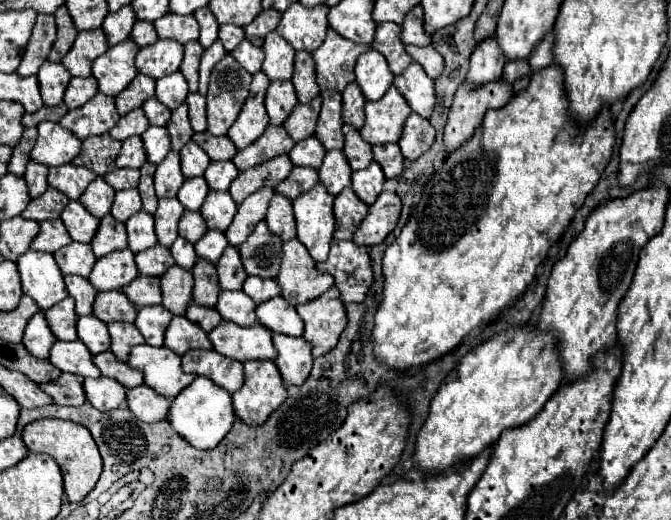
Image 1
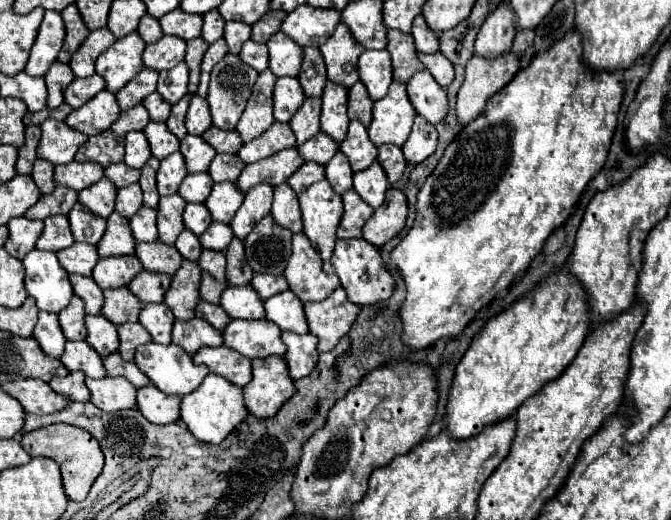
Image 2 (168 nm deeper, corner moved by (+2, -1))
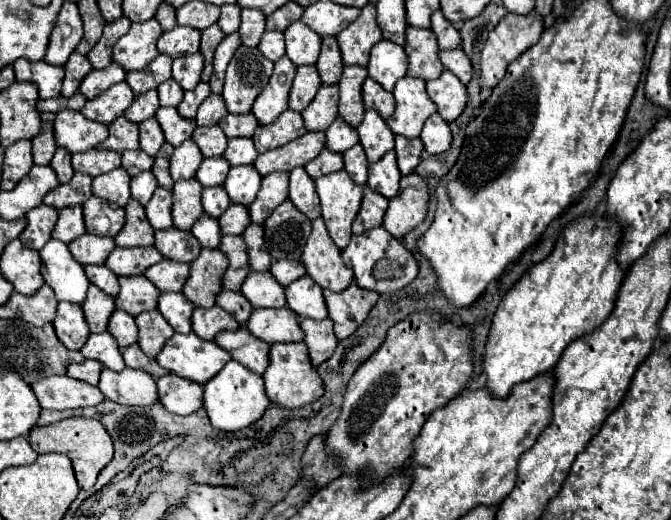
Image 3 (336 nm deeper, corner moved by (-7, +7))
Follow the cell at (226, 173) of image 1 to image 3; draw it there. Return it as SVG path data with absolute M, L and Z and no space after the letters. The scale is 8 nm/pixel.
M234 137L234 139L228 141L224 157L228 159L228 163L232 167L236 167L236 165L250 165L258 157L258 151L256 151L256 147L254 147L250 137Z

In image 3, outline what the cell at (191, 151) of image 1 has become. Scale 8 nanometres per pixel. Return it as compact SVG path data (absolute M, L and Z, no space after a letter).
M218 125L212 127L196 127L192 139L196 141L196 145L200 147L204 157L216 157L216 155L224 155L226 145L228 145L228 137L224 135L224 131Z

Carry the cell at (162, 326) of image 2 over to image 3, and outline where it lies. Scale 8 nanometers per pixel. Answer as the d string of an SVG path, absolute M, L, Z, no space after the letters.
M162 293L158 299L158 311L164 315L164 319L174 327L178 333L190 333L192 331L192 311L194 303L188 301L182 293Z

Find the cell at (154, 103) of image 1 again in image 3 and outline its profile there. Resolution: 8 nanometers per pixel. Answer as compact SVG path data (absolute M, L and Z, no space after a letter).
M168 79L158 87L158 95L160 95L160 105L178 107L178 103L184 97L184 89L174 79Z

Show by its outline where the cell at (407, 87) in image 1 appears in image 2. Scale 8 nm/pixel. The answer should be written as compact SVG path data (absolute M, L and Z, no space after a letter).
M427 69L417 71L407 83L409 101L419 115L423 115L431 125L437 125L447 115L447 95L445 89L437 85Z

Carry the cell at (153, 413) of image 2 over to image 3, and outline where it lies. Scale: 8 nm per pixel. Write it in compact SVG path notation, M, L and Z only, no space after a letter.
M174 373L158 379L160 403L176 415L192 415L202 407L204 387Z

